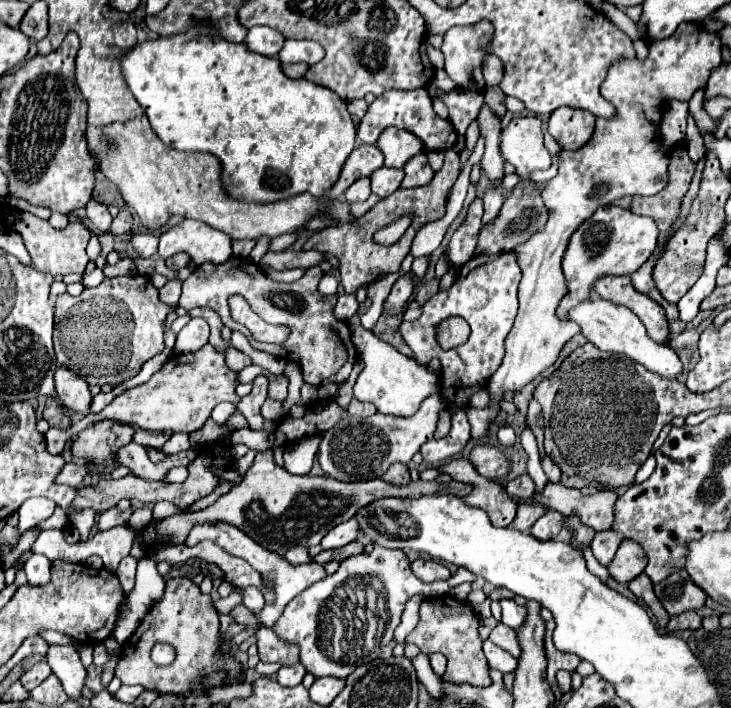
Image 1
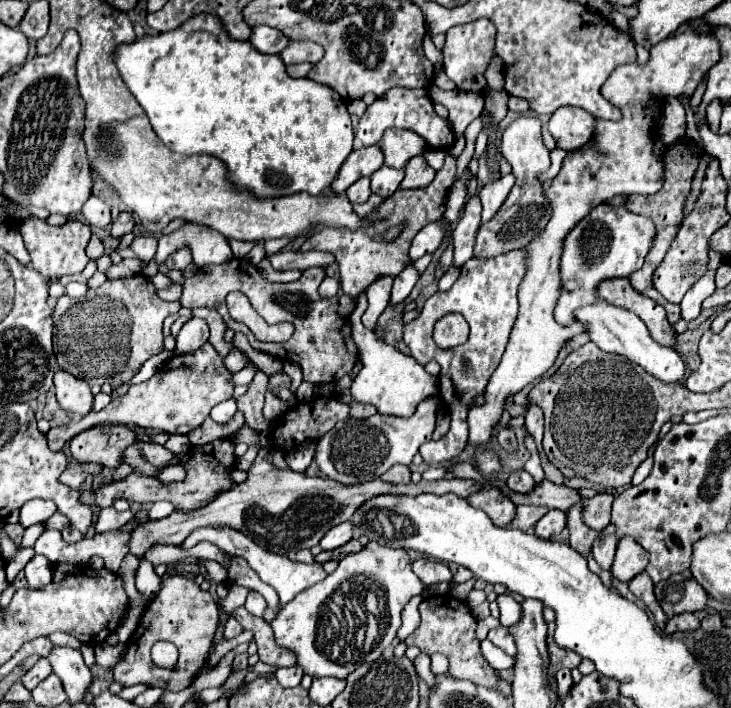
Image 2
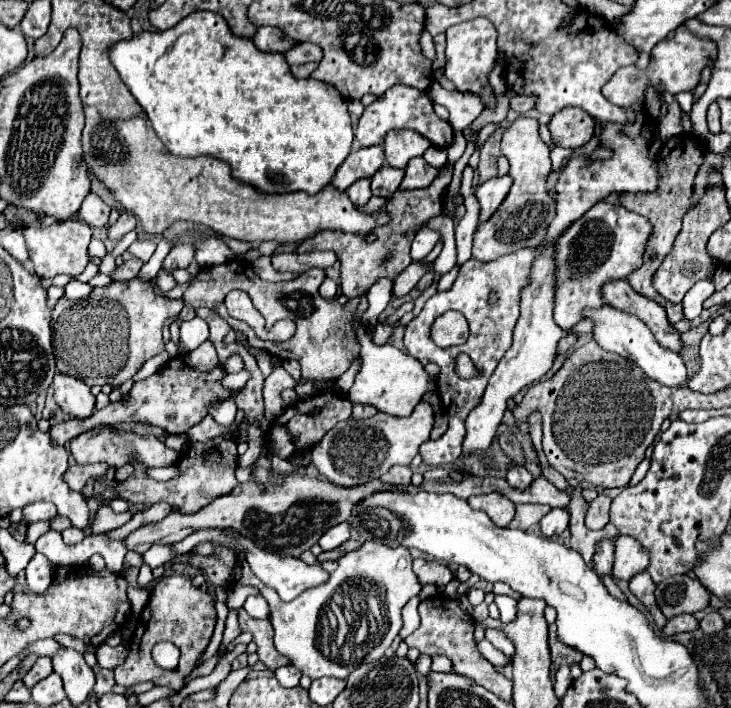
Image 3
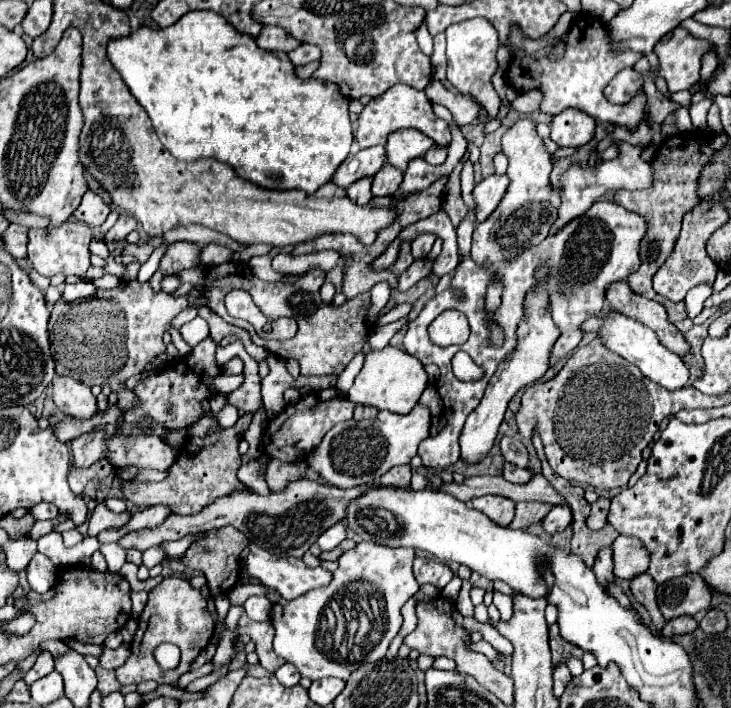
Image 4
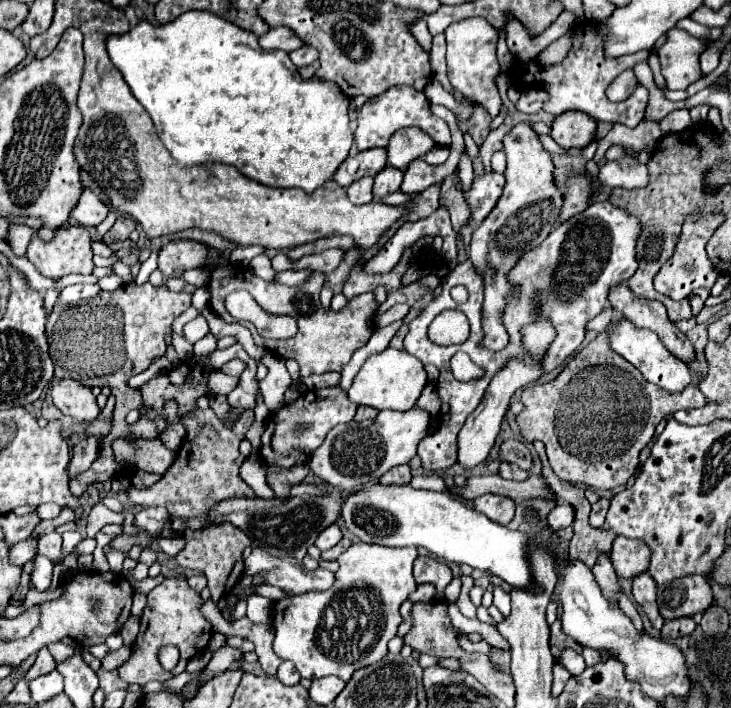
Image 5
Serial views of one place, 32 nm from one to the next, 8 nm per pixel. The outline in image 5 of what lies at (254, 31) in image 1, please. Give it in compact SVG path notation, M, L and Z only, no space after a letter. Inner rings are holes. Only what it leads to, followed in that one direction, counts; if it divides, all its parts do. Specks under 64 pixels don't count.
M280 26L280 28L270 28L264 36L258 38L260 46L266 50L284 50L284 52L292 52L296 48L302 46L300 38L294 36L292 30Z

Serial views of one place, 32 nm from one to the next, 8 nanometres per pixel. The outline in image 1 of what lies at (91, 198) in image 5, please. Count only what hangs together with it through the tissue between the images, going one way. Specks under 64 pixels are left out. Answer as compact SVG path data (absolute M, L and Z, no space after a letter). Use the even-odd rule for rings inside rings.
M90 200L88 206L86 206L86 218L90 220L90 224L92 224L96 230L100 230L100 232L108 232L108 230L110 230L112 216L110 216L106 204L100 204L100 202L96 202L96 200Z

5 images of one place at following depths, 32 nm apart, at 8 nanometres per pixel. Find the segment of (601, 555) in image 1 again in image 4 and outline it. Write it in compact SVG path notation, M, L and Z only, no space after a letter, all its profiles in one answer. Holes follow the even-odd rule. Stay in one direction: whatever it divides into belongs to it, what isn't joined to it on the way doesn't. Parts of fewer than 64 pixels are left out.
M602 548L594 562L594 574L600 580L600 584L606 588L606 582L612 580L612 548Z

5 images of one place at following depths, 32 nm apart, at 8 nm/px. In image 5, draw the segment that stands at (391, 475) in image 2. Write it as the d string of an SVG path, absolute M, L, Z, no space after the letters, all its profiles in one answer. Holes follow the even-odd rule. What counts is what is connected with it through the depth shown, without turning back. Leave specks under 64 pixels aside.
M404 464L404 466L396 466L396 468L388 470L388 472L380 478L380 482L382 482L382 484L410 484L410 478L412 478L410 466Z

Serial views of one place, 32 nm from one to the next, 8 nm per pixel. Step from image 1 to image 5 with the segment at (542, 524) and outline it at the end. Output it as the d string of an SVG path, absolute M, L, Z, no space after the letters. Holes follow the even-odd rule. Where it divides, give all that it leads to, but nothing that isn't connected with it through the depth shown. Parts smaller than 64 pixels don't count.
M560 502L560 504L556 504L554 510L546 516L546 526L548 526L552 532L558 532L558 530L570 526L572 520L574 520L574 510L570 508L570 504Z

